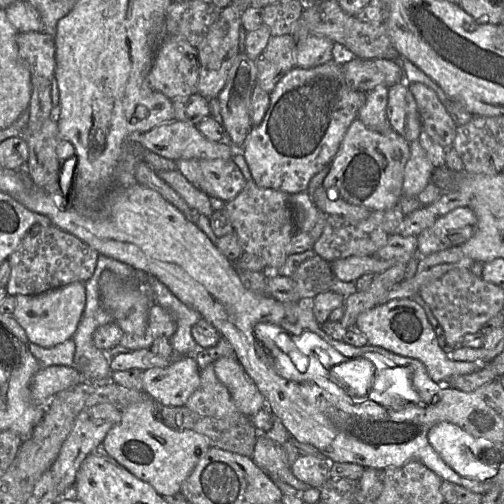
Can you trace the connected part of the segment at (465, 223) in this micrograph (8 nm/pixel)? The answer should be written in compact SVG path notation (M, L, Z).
M468 206L440 216L434 224L417 235L418 254L427 256L468 241L477 225L477 217Z

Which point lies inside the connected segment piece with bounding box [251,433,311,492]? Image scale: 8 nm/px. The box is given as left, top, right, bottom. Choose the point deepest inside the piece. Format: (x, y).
(270, 456)

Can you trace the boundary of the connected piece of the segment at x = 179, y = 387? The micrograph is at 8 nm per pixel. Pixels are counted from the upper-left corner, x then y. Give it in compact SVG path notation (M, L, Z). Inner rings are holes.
M193 356L179 357L165 367L143 371L142 391L156 403L170 407L184 406L200 384L200 369Z

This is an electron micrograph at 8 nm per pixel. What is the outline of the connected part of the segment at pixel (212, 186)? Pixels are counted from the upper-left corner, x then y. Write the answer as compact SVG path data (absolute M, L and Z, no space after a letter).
M200 159L199 166L204 178L202 191L210 198L226 203L234 199L245 186L246 180L233 160Z

